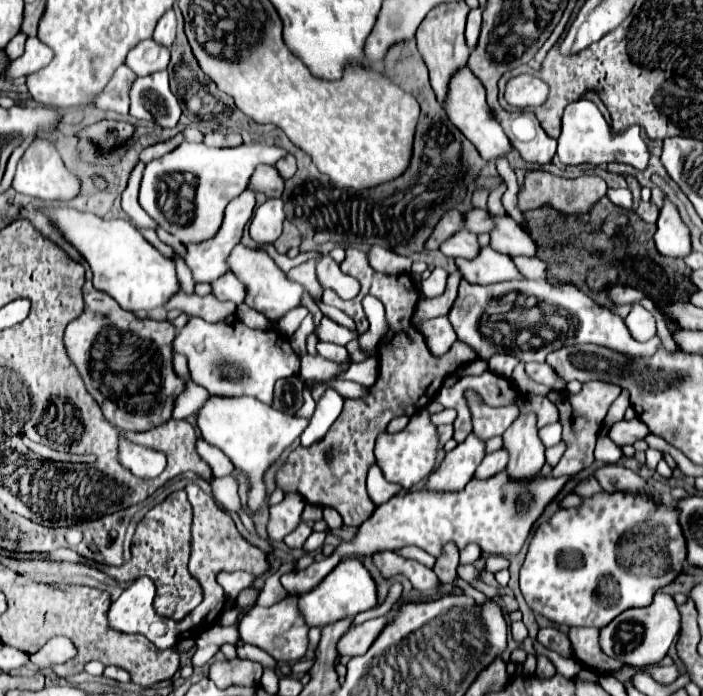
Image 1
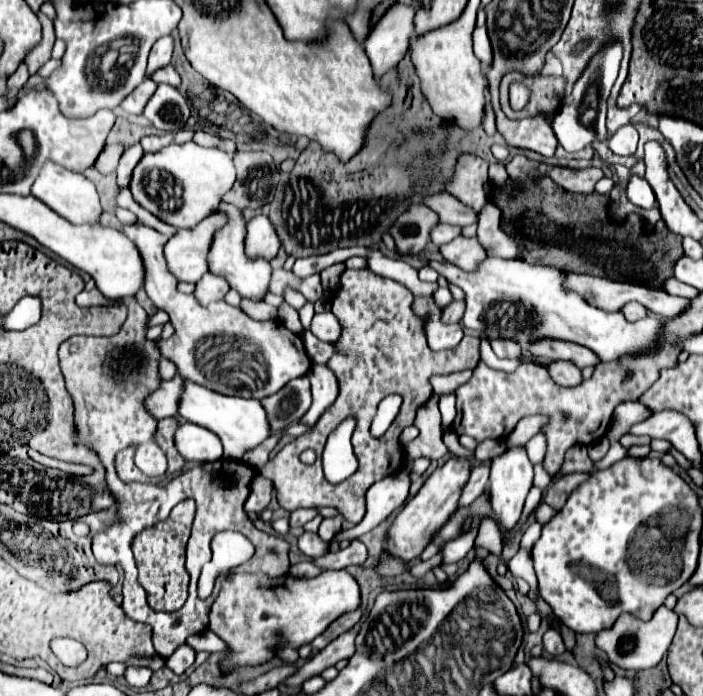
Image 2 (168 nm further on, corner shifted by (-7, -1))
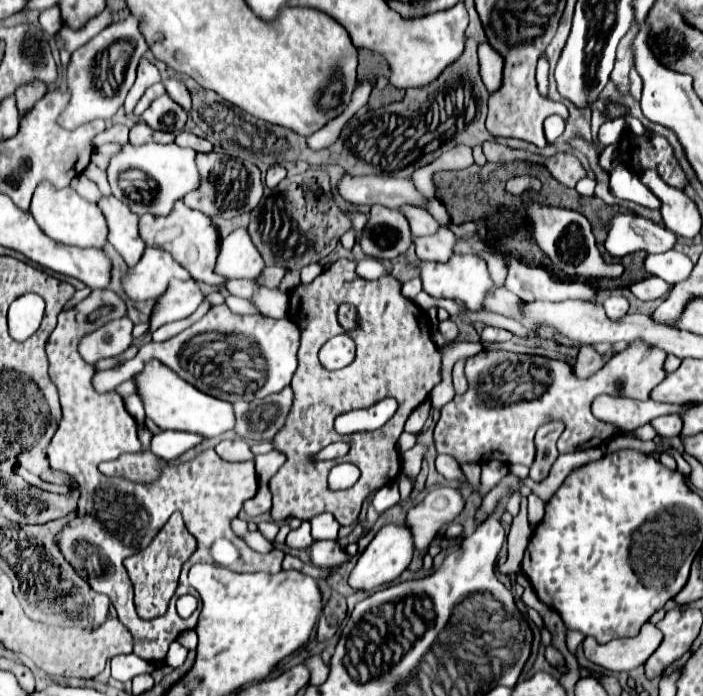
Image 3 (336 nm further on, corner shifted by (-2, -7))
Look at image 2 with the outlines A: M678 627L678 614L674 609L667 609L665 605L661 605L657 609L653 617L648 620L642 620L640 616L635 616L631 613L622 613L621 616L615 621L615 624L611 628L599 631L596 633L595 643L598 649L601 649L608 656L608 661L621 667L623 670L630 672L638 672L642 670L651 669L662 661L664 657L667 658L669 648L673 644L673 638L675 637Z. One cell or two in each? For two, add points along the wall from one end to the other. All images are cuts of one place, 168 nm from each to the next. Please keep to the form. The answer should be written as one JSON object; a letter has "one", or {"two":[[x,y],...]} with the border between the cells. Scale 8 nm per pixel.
{"A":"one"}

